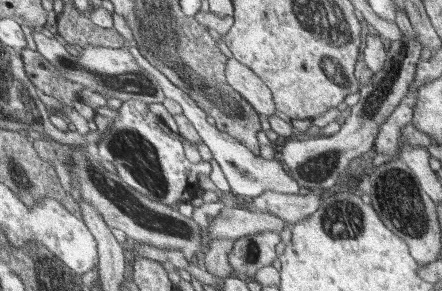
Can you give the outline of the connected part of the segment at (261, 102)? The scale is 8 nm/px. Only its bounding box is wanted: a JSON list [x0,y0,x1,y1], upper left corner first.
[226,57,277,116]

